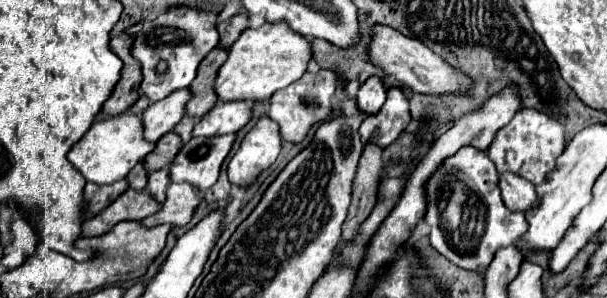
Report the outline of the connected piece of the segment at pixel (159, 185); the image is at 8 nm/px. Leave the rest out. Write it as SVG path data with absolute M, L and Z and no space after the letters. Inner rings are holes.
M165 168L163 170L157 170L157 172L153 172L153 174L149 174L149 192L159 200L159 202L163 202L165 200L165 186L169 186L169 176L167 176L167 172L165 172Z

